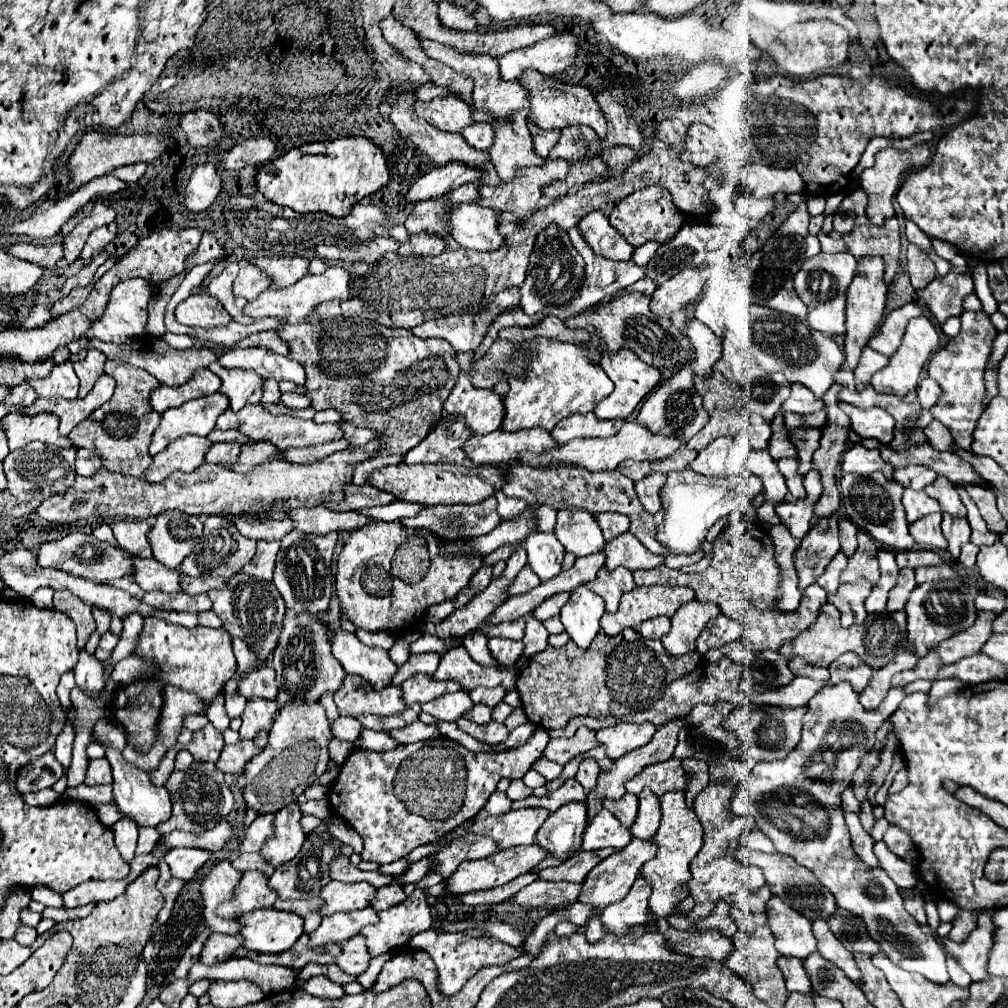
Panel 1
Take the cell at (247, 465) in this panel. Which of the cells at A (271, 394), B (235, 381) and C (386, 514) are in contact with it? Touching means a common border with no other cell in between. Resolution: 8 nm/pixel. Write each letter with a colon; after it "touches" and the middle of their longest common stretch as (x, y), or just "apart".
A: apart
B: apart
C: apart

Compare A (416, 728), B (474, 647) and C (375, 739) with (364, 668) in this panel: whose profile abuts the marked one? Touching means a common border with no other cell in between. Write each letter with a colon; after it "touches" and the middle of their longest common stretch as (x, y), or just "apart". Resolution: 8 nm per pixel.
A: apart
B: apart
C: apart

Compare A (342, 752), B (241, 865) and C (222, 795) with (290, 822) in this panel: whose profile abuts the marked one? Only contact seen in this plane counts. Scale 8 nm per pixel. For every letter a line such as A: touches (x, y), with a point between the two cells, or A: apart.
A: apart
B: touches (265, 860)
C: apart

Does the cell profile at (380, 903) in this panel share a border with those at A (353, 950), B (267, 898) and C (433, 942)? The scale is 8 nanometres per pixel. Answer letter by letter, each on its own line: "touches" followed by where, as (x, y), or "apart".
A: apart
B: apart
C: apart

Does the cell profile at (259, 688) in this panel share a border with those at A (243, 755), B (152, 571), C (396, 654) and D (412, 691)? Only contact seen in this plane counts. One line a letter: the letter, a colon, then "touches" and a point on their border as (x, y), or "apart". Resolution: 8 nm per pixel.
A: apart
B: apart
C: apart
D: apart

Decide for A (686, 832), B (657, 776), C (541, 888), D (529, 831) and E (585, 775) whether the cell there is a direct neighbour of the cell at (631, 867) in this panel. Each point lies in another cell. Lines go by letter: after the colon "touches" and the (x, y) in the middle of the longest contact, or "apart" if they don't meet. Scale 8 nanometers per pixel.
A: touches (649, 859)
B: apart
C: touches (579, 892)
D: apart
E: apart

